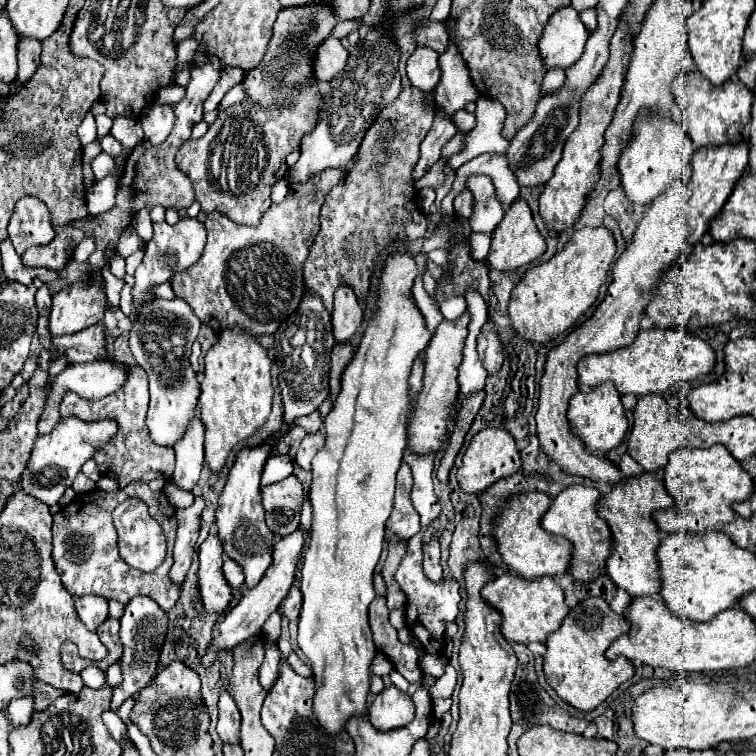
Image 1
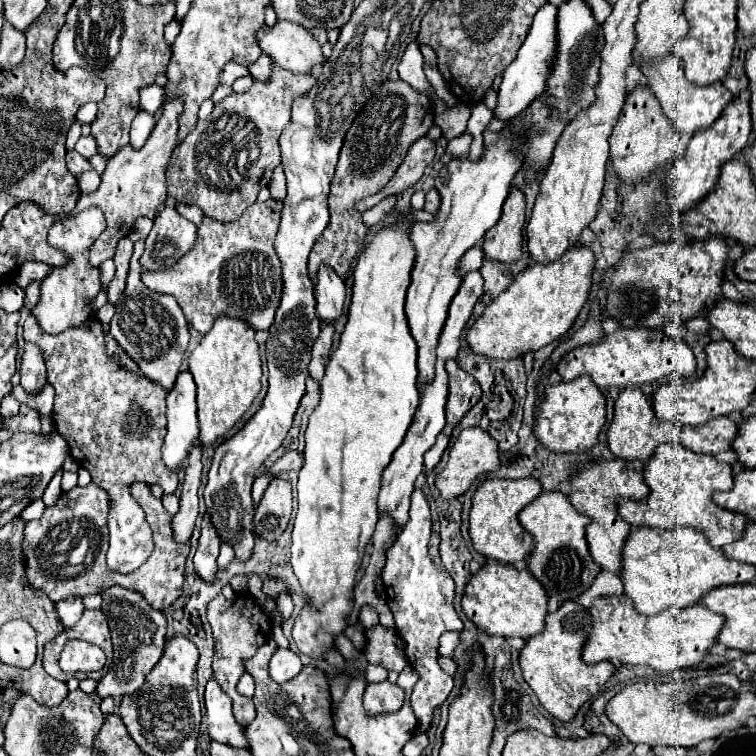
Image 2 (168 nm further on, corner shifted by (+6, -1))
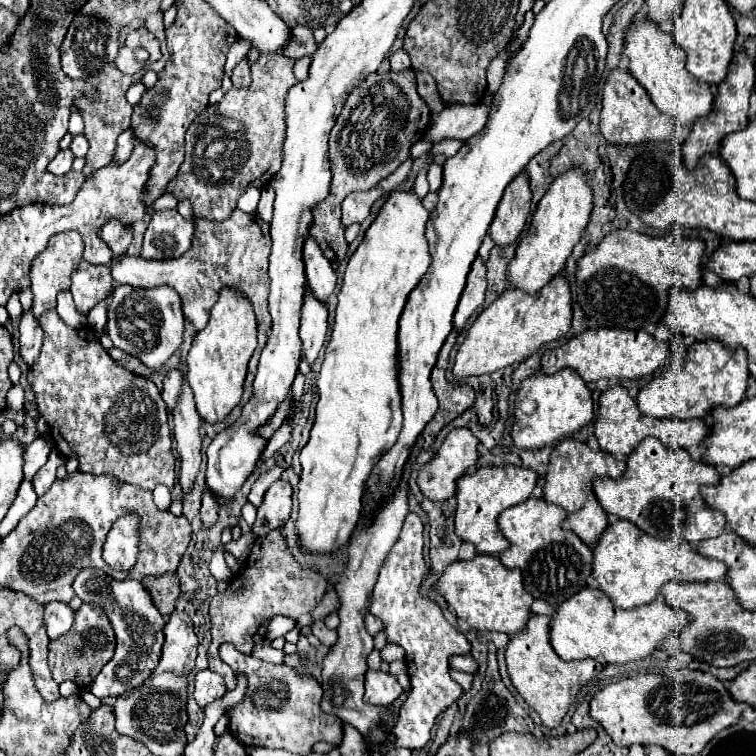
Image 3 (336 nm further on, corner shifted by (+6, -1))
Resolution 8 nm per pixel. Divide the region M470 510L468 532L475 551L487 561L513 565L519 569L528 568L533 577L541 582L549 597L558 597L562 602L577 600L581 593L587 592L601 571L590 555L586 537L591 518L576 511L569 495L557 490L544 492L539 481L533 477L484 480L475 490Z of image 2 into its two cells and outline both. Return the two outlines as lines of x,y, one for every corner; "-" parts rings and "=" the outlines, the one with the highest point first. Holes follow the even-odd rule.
533,477
515,480
488,478
479,483
473,496
468,527
475,551
487,561
513,565
519,569
528,568
528,559
535,550
536,541
533,535
521,526
519,512
541,493
544,493
544,490
=
553,490
541,493
519,512
521,526
533,535
535,550
528,559
528,569
541,582
549,597
558,597
562,602
577,600
586,593
601,571
590,555
586,528
591,518
578,513
569,495

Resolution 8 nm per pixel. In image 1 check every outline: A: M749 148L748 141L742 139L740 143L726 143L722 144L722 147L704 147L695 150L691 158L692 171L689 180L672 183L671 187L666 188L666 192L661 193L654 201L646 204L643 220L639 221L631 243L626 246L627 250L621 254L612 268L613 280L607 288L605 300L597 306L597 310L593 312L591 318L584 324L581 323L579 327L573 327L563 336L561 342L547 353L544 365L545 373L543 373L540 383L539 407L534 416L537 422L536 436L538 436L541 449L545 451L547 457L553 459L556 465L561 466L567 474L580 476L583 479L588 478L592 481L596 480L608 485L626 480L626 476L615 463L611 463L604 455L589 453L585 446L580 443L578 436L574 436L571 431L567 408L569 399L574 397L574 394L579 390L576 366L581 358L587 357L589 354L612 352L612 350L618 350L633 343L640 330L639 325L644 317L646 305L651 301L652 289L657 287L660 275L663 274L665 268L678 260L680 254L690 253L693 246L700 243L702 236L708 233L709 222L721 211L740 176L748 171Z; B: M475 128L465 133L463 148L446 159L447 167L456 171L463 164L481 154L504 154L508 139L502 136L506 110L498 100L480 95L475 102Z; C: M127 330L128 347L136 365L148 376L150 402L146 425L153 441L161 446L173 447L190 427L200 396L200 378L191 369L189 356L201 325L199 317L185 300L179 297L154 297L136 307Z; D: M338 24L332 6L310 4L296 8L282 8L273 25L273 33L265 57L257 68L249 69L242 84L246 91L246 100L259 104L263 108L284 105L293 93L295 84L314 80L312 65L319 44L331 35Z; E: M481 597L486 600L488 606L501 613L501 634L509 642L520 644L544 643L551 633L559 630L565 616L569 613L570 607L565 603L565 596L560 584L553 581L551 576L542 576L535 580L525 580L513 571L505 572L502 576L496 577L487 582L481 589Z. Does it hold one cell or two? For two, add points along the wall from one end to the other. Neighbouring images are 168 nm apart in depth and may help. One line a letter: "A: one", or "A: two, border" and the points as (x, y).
A: one
B: one
C: one
D: one
E: one

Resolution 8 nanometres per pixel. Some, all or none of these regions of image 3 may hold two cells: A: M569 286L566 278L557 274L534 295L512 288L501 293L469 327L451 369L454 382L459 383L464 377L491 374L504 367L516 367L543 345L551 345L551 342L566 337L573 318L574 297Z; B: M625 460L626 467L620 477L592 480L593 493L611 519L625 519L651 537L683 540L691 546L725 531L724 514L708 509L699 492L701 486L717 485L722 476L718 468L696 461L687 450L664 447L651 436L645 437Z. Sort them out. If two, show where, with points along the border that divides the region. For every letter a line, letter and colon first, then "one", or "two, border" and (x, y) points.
A: one
B: one

